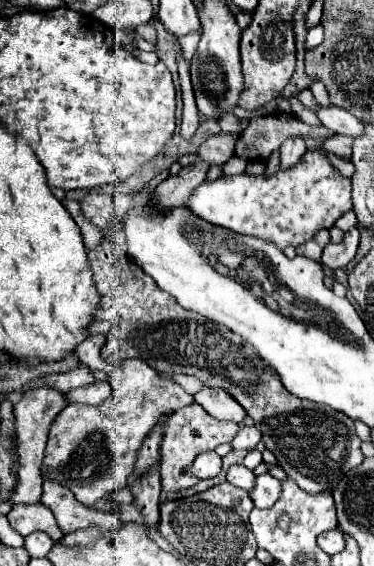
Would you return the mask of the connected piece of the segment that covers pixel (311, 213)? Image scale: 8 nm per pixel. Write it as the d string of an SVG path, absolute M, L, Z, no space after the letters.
M306 151L302 155L302 161L290 169L278 167L276 173L272 175L232 175L232 177L218 177L212 183L202 183L194 195L186 203L198 217L204 221L222 225L226 229L232 229L240 235L248 237L258 237L264 241L274 243L278 249L284 249L288 245L298 247L312 239L320 229L330 229L340 215L352 209L352 197L350 197L350 179L344 177L328 159L326 153L322 151Z

